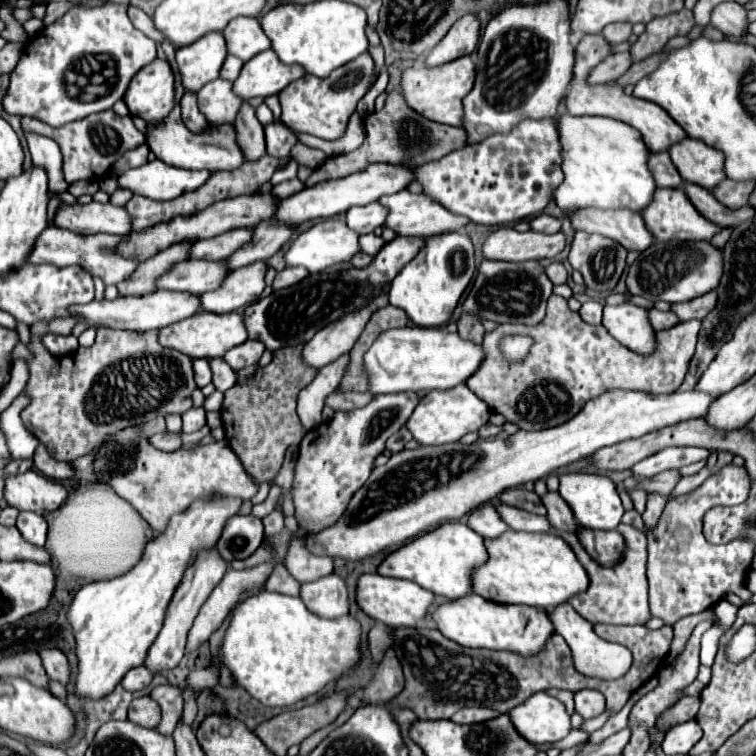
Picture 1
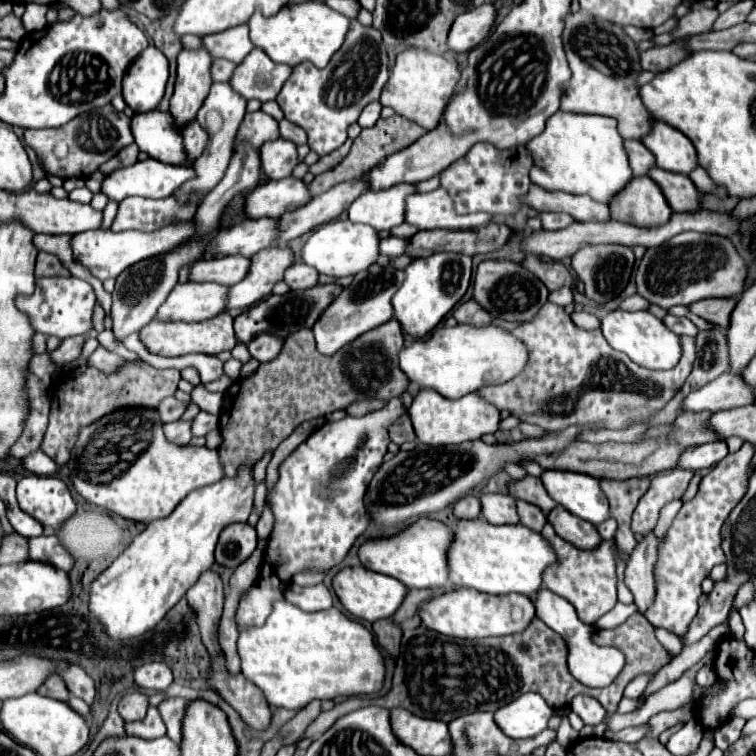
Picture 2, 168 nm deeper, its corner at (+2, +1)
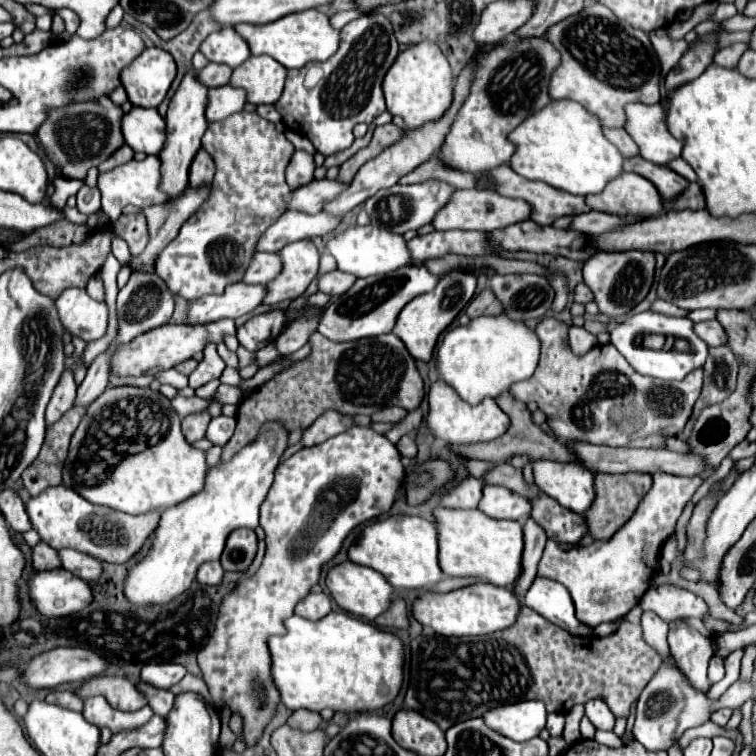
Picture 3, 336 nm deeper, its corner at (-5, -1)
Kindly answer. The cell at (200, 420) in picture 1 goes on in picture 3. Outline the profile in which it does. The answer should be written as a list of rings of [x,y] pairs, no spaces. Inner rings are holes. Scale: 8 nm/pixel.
[[[219,415],[219,417],[211,419],[209,429],[207,429],[207,439],[209,439],[213,445],[223,447],[223,445],[233,437],[233,431],[235,431],[235,417]]]

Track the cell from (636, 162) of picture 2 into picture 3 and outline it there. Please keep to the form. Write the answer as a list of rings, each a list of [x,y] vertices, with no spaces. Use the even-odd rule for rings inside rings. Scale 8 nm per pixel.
[[[603,127],[603,135],[623,153],[623,157],[635,157],[635,155],[639,155],[639,147],[627,135],[625,129],[607,129],[607,127]]]

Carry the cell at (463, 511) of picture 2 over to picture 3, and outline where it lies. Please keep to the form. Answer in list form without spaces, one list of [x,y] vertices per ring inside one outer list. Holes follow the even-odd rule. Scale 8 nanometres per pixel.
[[[467,477],[459,481],[453,489],[445,491],[439,499],[439,505],[451,507],[451,509],[475,509],[481,499],[481,487],[483,483],[475,477]]]

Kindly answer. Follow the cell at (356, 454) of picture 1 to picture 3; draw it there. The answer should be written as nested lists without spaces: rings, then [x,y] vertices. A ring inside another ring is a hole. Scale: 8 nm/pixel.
[[[353,427],[341,435],[327,439],[325,443],[303,447],[277,467],[275,481],[261,505],[261,527],[267,535],[263,563],[253,577],[241,579],[239,585],[223,597],[215,621],[215,631],[211,633],[207,645],[197,653],[197,663],[215,707],[219,711],[229,707],[231,713],[241,715],[243,741],[247,747],[257,745],[263,729],[275,717],[277,705],[281,703],[279,691],[271,681],[271,653],[267,649],[267,637],[285,633],[283,621],[293,615],[295,605],[319,581],[321,567],[335,557],[349,531],[359,523],[377,519],[391,509],[399,489],[399,481],[403,481],[403,473],[405,469],[401,465],[401,455],[397,447],[369,427]]]

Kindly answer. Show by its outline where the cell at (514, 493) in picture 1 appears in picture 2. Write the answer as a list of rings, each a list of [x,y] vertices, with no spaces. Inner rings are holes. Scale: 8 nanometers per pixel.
[[[516,499],[516,507],[518,507],[518,515],[520,515],[520,521],[532,529],[532,531],[542,531],[544,523],[546,523],[546,515],[532,503],[526,503],[522,499]]]

